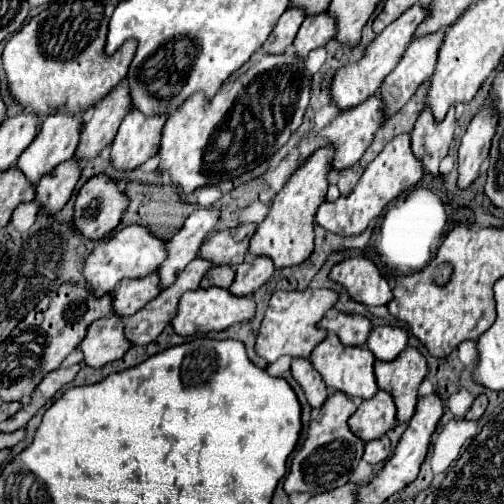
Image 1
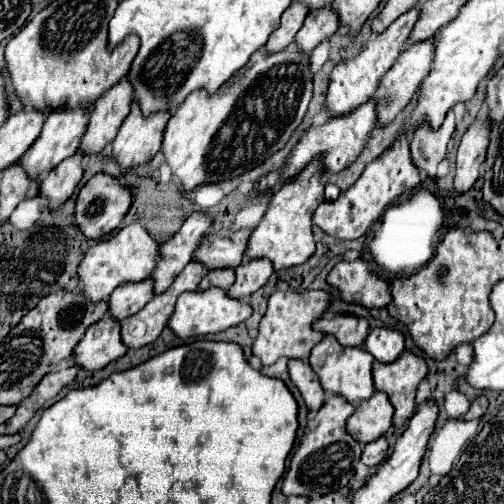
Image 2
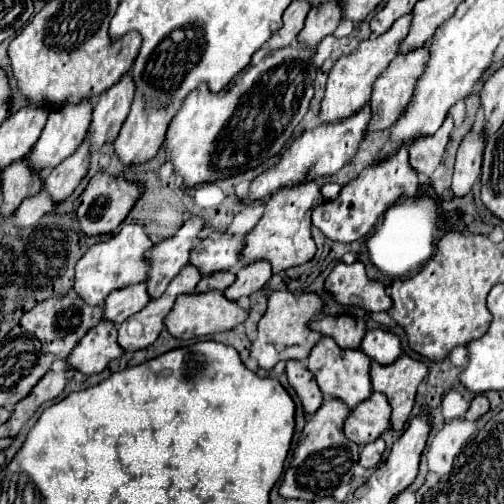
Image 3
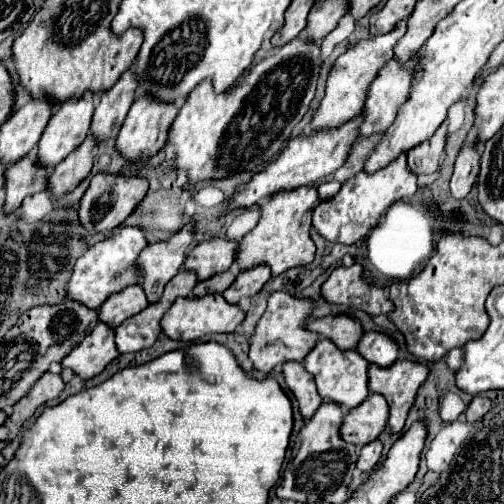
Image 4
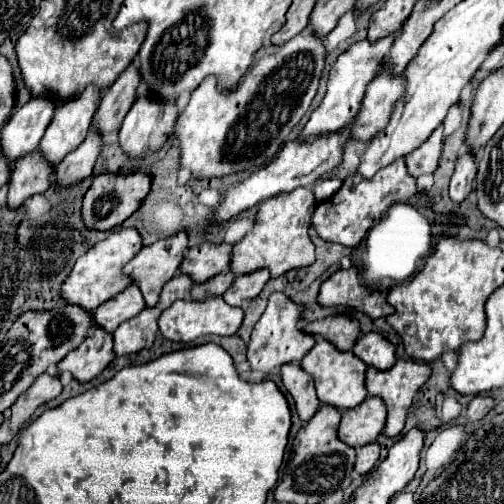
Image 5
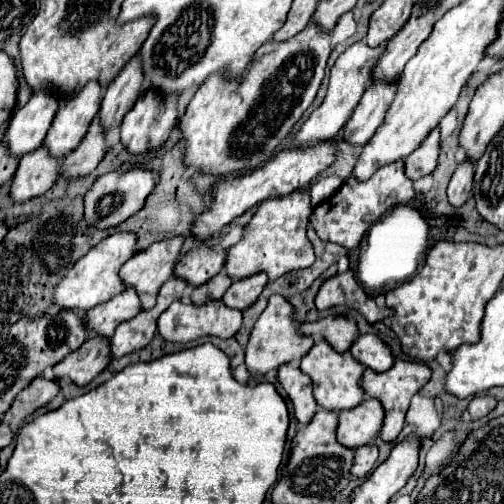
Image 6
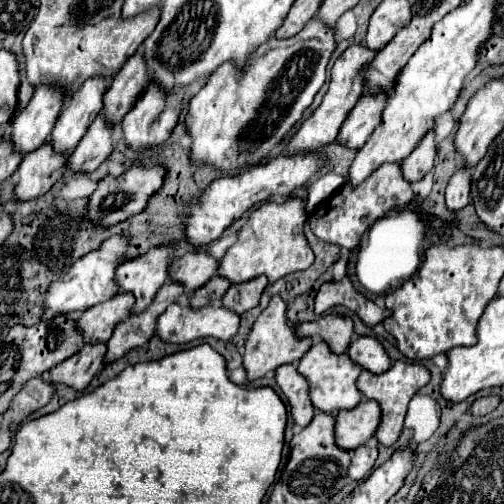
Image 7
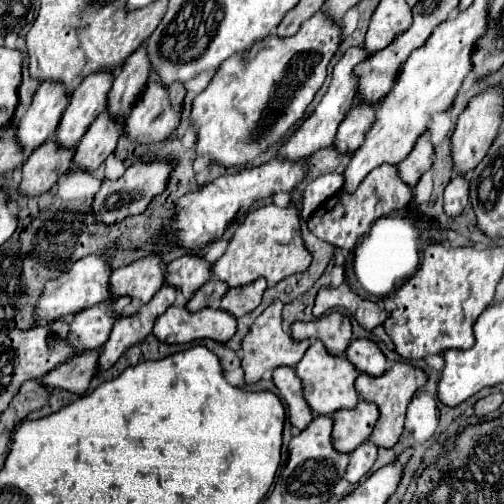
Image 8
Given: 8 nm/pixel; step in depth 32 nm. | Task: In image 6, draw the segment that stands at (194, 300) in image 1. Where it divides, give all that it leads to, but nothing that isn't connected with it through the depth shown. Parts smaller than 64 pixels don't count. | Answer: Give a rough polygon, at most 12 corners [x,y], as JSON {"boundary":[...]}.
{"boundary":[[174,302],[158,318],[168,342],[232,338],[242,312],[224,302]]}

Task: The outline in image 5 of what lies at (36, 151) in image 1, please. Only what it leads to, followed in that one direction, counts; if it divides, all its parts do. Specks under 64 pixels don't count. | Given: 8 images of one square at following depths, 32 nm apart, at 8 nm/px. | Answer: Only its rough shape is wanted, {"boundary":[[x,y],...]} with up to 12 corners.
{"boundary":[[100,88],[58,104],[40,142],[58,164],[82,144]]}

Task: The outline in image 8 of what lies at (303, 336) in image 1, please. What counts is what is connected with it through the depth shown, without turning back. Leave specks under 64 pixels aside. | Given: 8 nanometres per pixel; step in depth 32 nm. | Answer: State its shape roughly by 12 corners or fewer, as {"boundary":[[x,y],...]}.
{"boundary":[[272,302],[242,340],[244,382],[294,366],[310,342],[282,330]]}

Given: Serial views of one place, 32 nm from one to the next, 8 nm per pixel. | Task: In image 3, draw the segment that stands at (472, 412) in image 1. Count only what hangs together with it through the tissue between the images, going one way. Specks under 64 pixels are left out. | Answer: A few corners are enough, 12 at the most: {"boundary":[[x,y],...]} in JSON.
{"boundary":[[482,394],[474,396],[466,412],[466,420],[478,420],[490,408]]}

